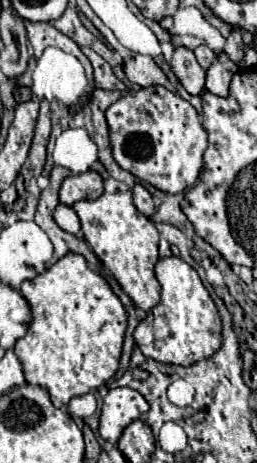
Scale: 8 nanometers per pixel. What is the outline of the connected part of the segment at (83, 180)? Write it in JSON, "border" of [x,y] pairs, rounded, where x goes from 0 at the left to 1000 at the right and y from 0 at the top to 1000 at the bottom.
{"border":[[[346,367],[307,380],[268,380],[245,389],[230,410],[230,432],[253,445],[284,445],[307,432],[377,432],[401,419],[401,384]]]}

